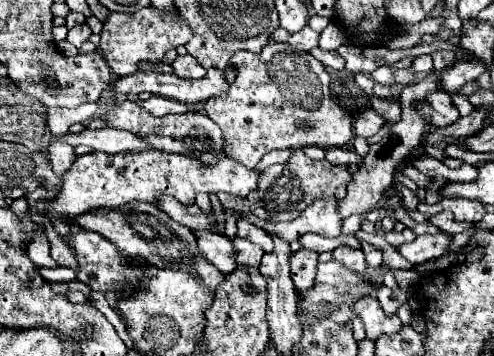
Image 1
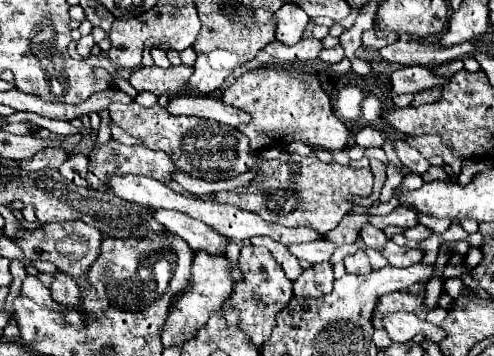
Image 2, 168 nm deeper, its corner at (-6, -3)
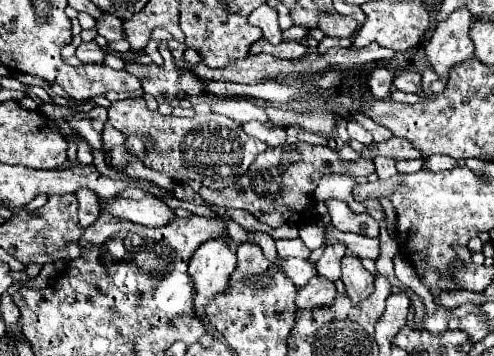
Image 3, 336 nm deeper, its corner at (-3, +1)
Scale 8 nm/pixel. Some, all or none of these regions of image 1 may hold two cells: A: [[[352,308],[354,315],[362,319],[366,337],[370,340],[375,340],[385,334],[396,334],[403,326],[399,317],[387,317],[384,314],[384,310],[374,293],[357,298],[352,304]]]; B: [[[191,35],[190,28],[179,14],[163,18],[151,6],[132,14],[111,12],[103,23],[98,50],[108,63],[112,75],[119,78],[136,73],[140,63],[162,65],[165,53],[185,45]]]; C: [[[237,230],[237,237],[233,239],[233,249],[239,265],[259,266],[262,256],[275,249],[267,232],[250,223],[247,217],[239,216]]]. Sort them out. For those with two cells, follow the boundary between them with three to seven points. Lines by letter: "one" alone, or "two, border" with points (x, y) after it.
A: one
B: one
C: two, border (237, 236), (242, 236), (254, 242), (265, 252)

